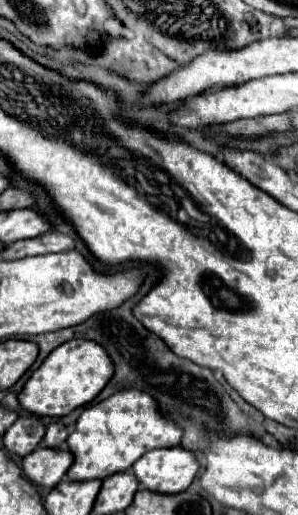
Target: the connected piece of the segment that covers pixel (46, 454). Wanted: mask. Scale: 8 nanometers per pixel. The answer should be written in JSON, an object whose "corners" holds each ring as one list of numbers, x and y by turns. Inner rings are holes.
{"corners":[[39,447,23,457,21,467,31,483,49,489,63,479,71,463,73,463,73,455,67,451,67,447,57,447,57,449]]}

